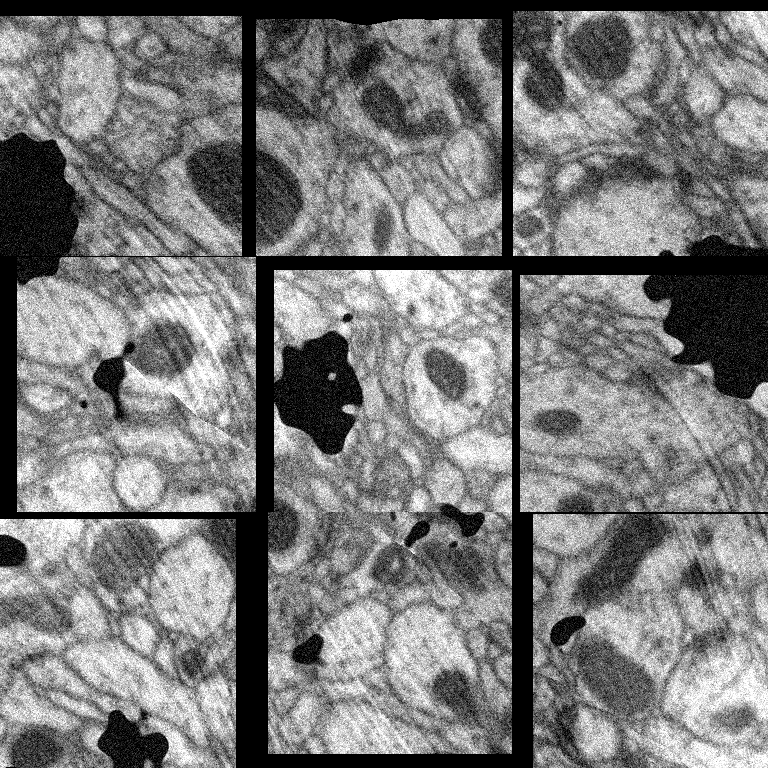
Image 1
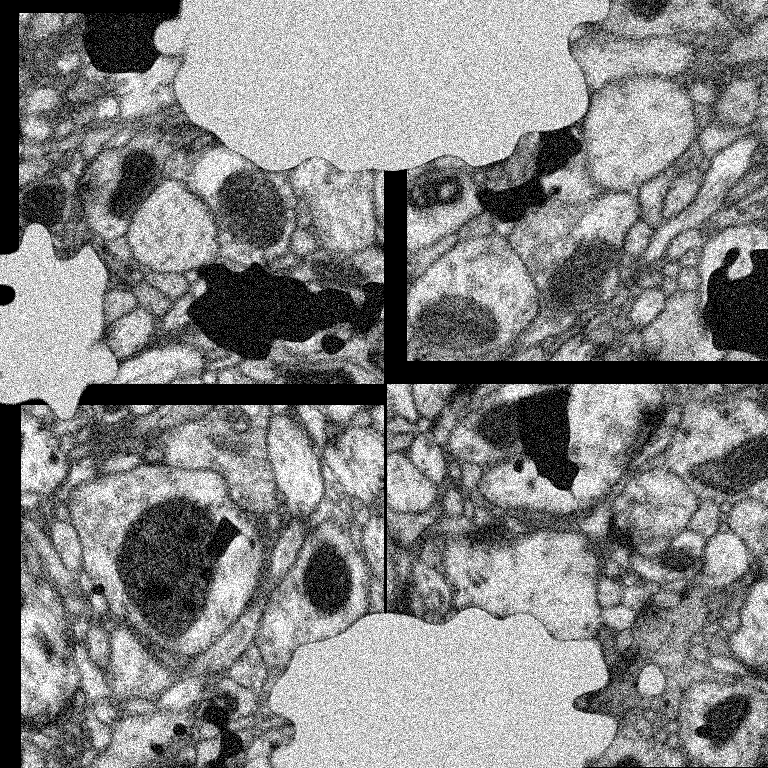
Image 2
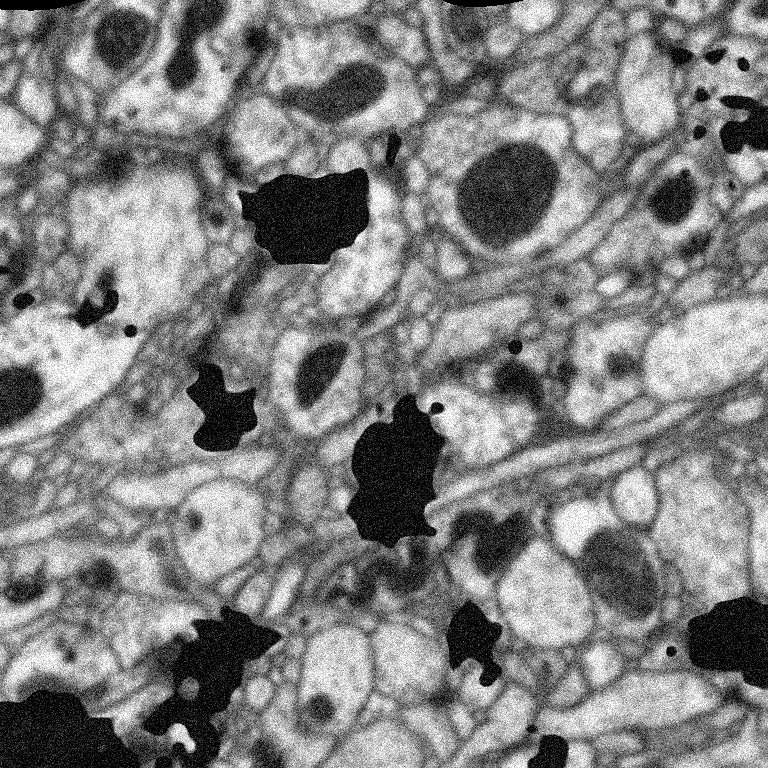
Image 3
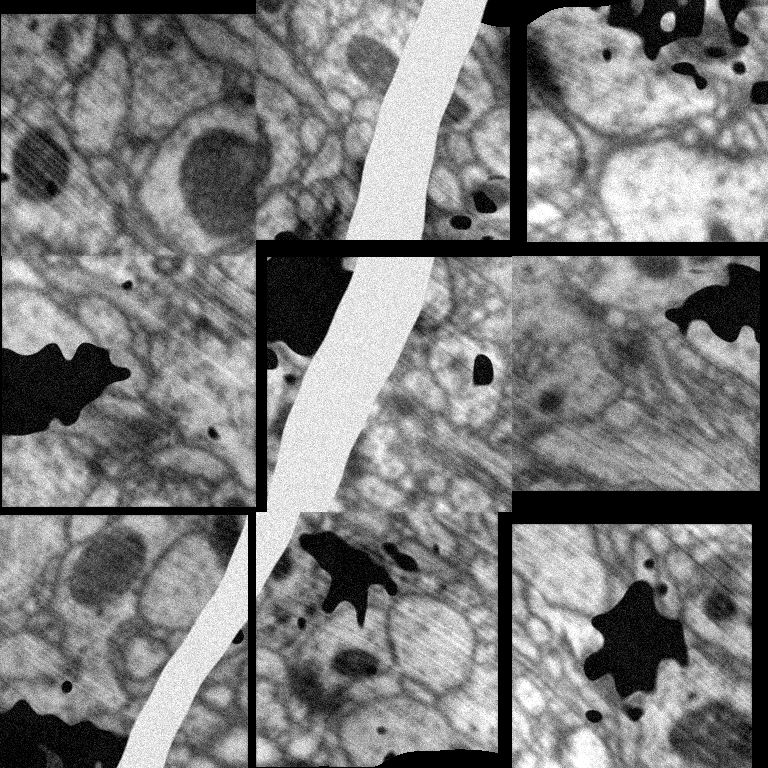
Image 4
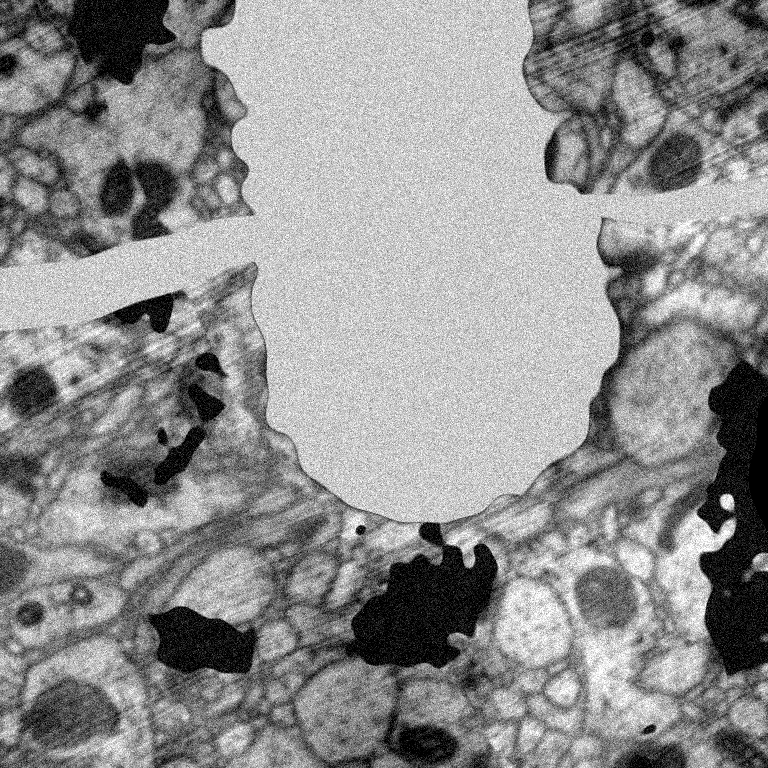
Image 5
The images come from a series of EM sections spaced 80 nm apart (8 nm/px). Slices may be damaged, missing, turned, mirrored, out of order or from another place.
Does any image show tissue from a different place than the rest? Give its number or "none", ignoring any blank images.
none

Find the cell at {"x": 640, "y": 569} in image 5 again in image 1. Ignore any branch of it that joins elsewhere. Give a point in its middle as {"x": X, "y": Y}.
{"x": 139, "y": 482}

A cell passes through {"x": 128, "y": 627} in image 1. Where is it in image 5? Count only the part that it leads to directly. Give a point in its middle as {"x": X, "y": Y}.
{"x": 563, "y": 689}

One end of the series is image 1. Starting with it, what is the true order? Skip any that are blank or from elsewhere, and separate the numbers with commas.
1, 3, 2, 4, 5

